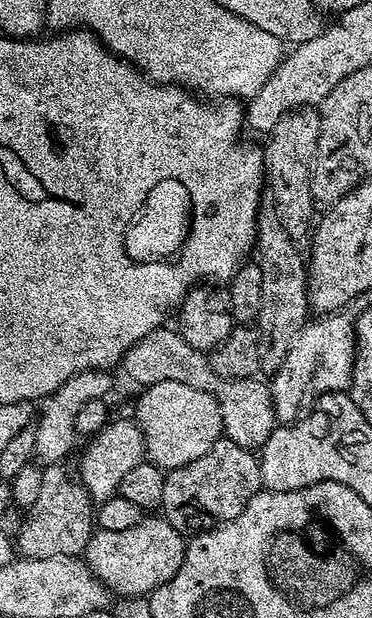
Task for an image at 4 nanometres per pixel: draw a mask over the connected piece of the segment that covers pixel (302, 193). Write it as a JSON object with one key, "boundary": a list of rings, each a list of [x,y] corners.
{"boundary":[[[304,106],[285,113],[275,123],[275,128],[269,134],[268,140],[271,141],[268,142],[267,148],[262,149],[266,187],[277,206],[277,215],[281,217],[281,223],[285,225],[285,230],[289,230],[291,239],[296,242],[302,241],[303,235],[308,235],[309,225],[317,212],[311,198],[311,163],[315,161],[318,137],[318,111],[314,107]]]}

